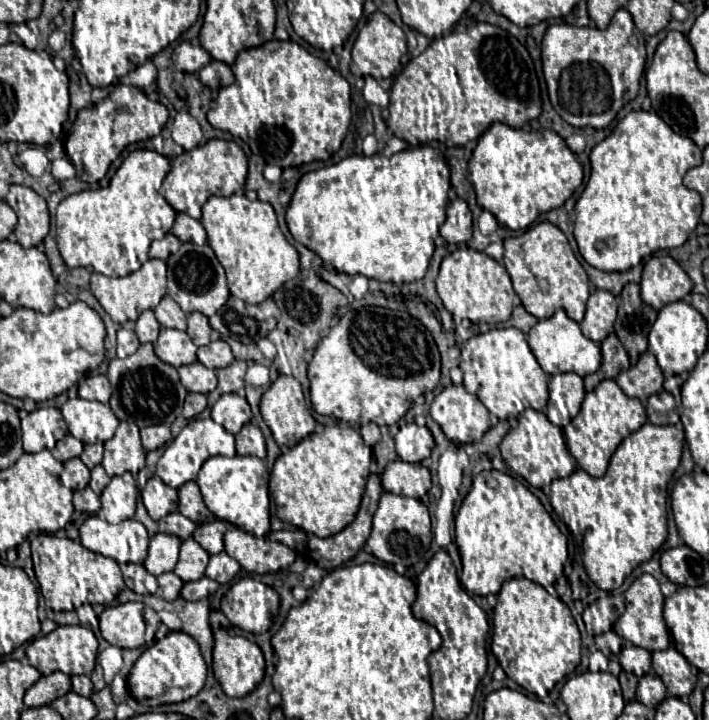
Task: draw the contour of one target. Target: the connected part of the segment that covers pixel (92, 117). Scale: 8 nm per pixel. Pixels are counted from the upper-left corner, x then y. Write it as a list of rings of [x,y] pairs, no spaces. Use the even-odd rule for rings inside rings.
[[[119,83],[111,89],[111,95],[97,105],[97,109],[93,105],[79,111],[77,121],[73,123],[65,142],[65,155],[73,163],[77,177],[87,183],[97,183],[105,177],[109,165],[129,143],[145,141],[159,135],[167,117],[169,111],[165,105],[161,105],[159,101],[151,101],[147,94],[131,85]]]

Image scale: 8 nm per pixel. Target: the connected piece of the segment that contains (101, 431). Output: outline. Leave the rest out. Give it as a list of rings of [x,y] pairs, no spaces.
[[[81,397],[69,399],[61,407],[61,413],[69,425],[69,433],[83,443],[105,443],[115,435],[119,425],[109,405]]]

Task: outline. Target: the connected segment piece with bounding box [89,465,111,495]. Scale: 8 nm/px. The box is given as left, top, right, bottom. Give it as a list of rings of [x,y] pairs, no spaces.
[[[97,465],[97,467],[91,469],[91,483],[89,483],[89,487],[91,487],[97,495],[103,491],[103,487],[105,487],[109,481],[111,481],[111,477],[103,471],[101,465]]]

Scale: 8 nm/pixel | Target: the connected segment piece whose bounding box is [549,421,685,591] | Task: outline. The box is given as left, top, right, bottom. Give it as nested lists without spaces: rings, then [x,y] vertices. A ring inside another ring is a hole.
[[[647,421],[645,425],[641,425],[637,431],[633,431],[621,441],[603,477],[597,479],[585,473],[583,469],[575,469],[569,477],[555,479],[551,483],[551,495],[549,495],[551,507],[571,529],[573,537],[581,539],[583,565],[585,565],[589,579],[597,587],[605,591],[613,591],[621,587],[623,579],[637,565],[641,565],[643,561],[649,561],[655,555],[655,551],[659,551],[659,547],[665,543],[667,539],[667,483],[679,465],[683,441],[685,441],[685,435],[675,425],[653,425]]]

